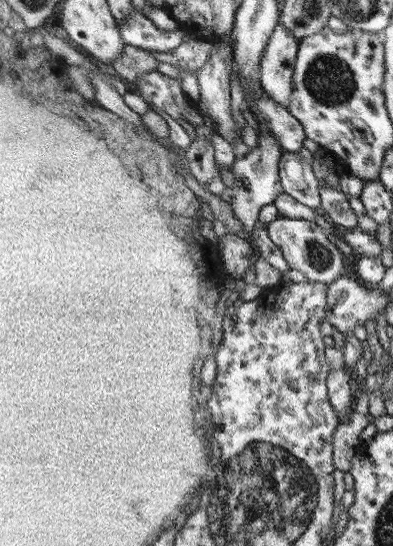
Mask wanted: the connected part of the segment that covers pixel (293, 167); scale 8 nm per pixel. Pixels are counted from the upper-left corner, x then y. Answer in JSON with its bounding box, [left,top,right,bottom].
[279,151,321,210]

